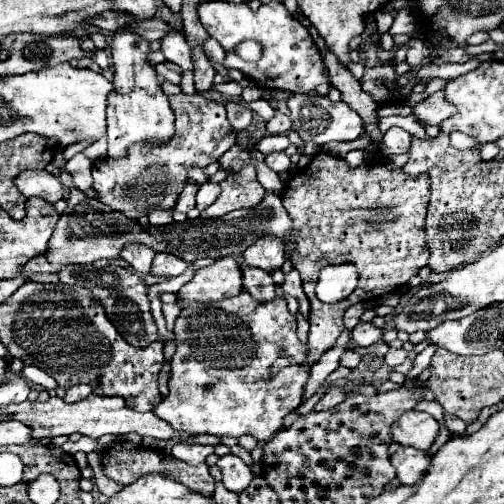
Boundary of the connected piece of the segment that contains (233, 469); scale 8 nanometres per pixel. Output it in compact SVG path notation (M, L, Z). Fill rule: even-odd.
M233 453L221 457L217 465L221 467L221 473L223 473L223 485L233 493L241 493L253 481L251 469Z

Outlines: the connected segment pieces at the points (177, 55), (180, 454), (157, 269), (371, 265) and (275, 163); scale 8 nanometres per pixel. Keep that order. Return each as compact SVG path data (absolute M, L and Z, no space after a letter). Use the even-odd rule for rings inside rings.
M177 29L165 33L165 37L161 39L161 53L165 55L167 61L177 63L183 71L193 69L193 65L191 65L191 47L187 45L185 37Z
M175 443L171 449L173 457L177 457L189 465L205 463L207 455L211 455L213 451L215 451L213 445L195 445L195 443Z
M157 253L153 259L153 275L159 275L159 277L181 275L187 267L189 267L189 263L185 263L183 259L177 259L169 253Z
M321 151L305 169L299 169L289 179L281 199L293 219L297 241L291 263L303 279L305 295L311 301L311 329L303 367L313 367L341 335L343 311L349 305L381 297L383 293L407 285L409 279L427 265L429 249L425 245L423 227L429 203L429 179L427 175L411 179L401 169L387 169L381 153L361 167L351 169L341 157ZM344 262L355 263L359 269L359 287L335 305L321 303L315 297L319 269L323 265Z
M269 153L265 157L265 163L275 171L275 173L285 173L291 167L291 161L285 153Z

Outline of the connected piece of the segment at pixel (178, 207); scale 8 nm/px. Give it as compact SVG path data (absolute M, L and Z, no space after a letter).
M185 185L185 189L179 193L177 197L177 203L173 207L173 211L181 211L181 213L187 213L195 207L195 193L197 193L197 185Z

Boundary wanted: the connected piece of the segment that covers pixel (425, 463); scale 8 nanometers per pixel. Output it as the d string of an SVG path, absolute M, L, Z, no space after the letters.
M399 447L391 455L391 463L397 469L397 479L403 485L413 485L429 467L429 455L415 447Z

